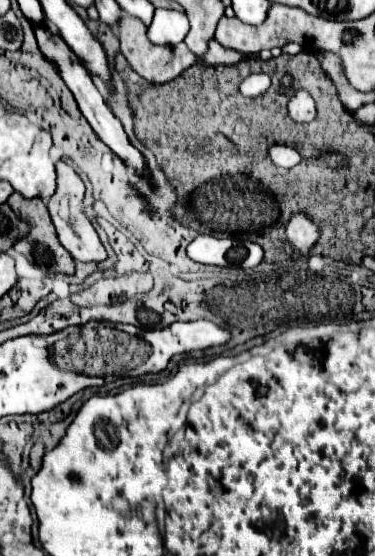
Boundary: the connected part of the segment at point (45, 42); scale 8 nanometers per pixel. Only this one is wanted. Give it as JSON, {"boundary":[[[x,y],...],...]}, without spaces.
{"boundary":[[[37,23],[33,29],[35,29],[35,37],[37,37],[37,43],[39,43],[41,53],[43,53],[43,55],[45,55],[45,59],[47,59],[47,61],[49,61],[49,63],[59,71],[61,79],[67,83],[67,87],[69,87],[69,89],[71,89],[71,93],[75,95],[75,101],[77,101],[77,105],[79,105],[81,113],[85,115],[85,119],[89,121],[89,125],[93,127],[93,131],[99,135],[99,139],[101,139],[105,145],[109,145],[109,147],[113,149],[113,153],[121,155],[121,159],[125,159],[125,163],[129,163],[129,165],[133,167],[133,171],[137,171],[139,175],[147,175],[141,153],[139,153],[139,151],[137,151],[137,149],[127,141],[127,135],[125,135],[125,131],[123,131],[123,125],[113,117],[113,113],[111,113],[111,111],[109,111],[109,107],[105,105],[105,101],[103,101],[101,93],[99,93],[99,91],[97,91],[97,87],[93,85],[91,73],[83,67],[81,59],[79,59],[77,55],[73,55],[73,51],[69,51],[69,45],[61,39],[61,35],[53,33],[47,25]]]}

